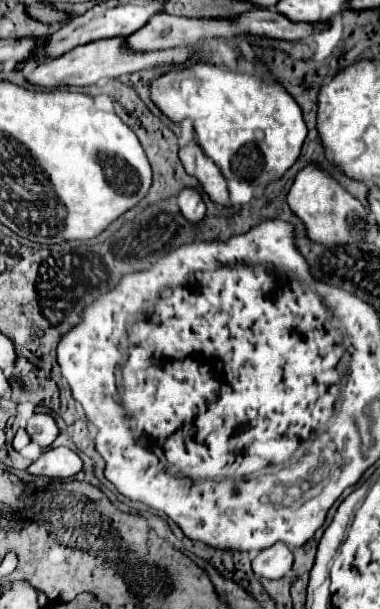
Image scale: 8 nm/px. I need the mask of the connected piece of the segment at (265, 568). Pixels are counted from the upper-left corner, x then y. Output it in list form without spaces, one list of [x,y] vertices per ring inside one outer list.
[[[285,543],[263,549],[253,559],[253,571],[265,579],[281,579],[293,565],[293,553]]]

